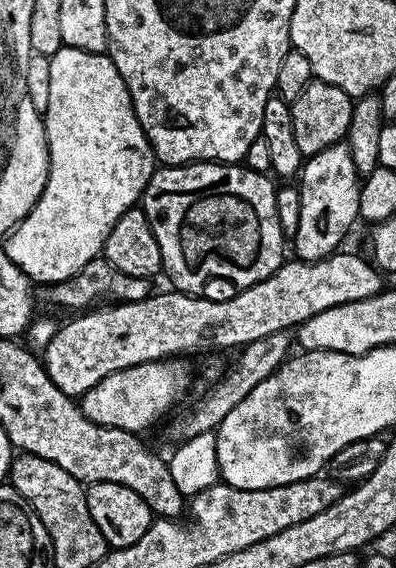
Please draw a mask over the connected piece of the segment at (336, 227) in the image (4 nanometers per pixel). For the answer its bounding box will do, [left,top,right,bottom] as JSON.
[293,142,361,260]

